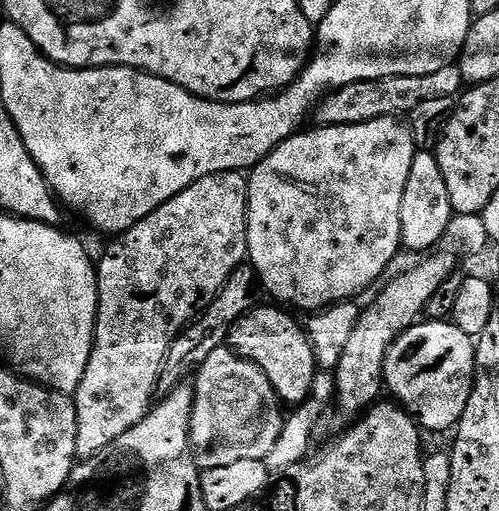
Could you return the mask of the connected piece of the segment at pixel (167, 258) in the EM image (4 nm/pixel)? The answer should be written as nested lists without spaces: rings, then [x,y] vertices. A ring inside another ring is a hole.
[[[241,171],[232,173],[212,173],[187,187],[187,191],[179,191],[175,199],[167,199],[163,207],[151,211],[147,219],[135,223],[125,233],[114,236],[109,245],[109,250],[102,255],[101,261],[96,262],[97,270],[97,329],[93,333],[93,350],[91,359],[87,363],[87,371],[83,371],[83,383],[79,383],[75,400],[77,403],[77,422],[79,423],[79,435],[77,436],[77,456],[84,459],[94,457],[99,451],[103,451],[115,439],[119,439],[125,431],[131,431],[137,423],[143,420],[155,404],[155,396],[158,392],[157,380],[161,378],[161,370],[165,367],[165,361],[169,357],[169,349],[175,343],[178,335],[185,332],[186,325],[197,316],[199,310],[208,305],[216,297],[218,291],[225,286],[227,279],[240,267],[246,264],[249,248],[247,247],[247,215],[249,214],[249,183],[246,174]]]

